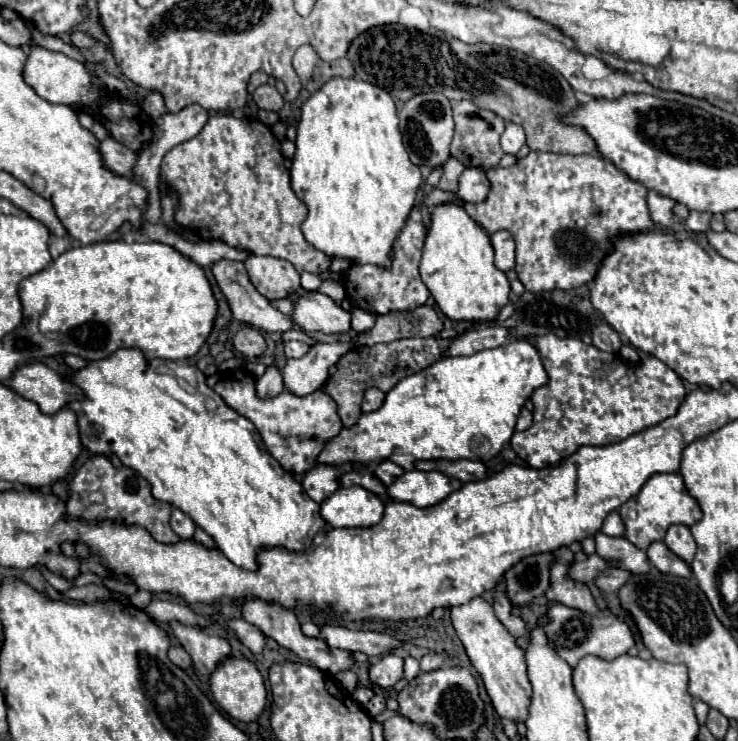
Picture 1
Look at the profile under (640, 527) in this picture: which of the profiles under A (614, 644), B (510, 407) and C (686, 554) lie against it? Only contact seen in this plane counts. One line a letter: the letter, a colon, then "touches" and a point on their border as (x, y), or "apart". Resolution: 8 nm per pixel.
A: apart
B: apart
C: touches (674, 525)

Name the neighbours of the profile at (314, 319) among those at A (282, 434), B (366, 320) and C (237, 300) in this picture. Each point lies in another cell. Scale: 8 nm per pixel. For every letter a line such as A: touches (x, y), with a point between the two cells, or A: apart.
A: apart
B: touches (351, 319)
C: touches (292, 320)

